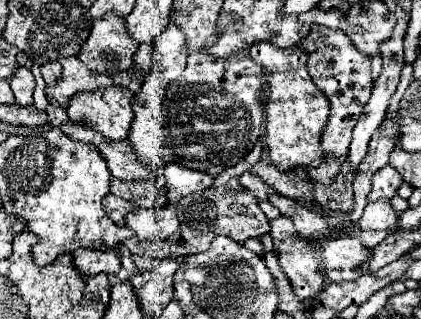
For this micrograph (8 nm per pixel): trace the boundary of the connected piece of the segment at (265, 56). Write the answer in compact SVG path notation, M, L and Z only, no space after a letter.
M256 43L250 49L250 57L262 63L266 71L266 147L272 163L280 171L318 167L322 163L320 155L320 135L328 121L330 101L308 75L304 55L300 47L280 49L272 43Z

